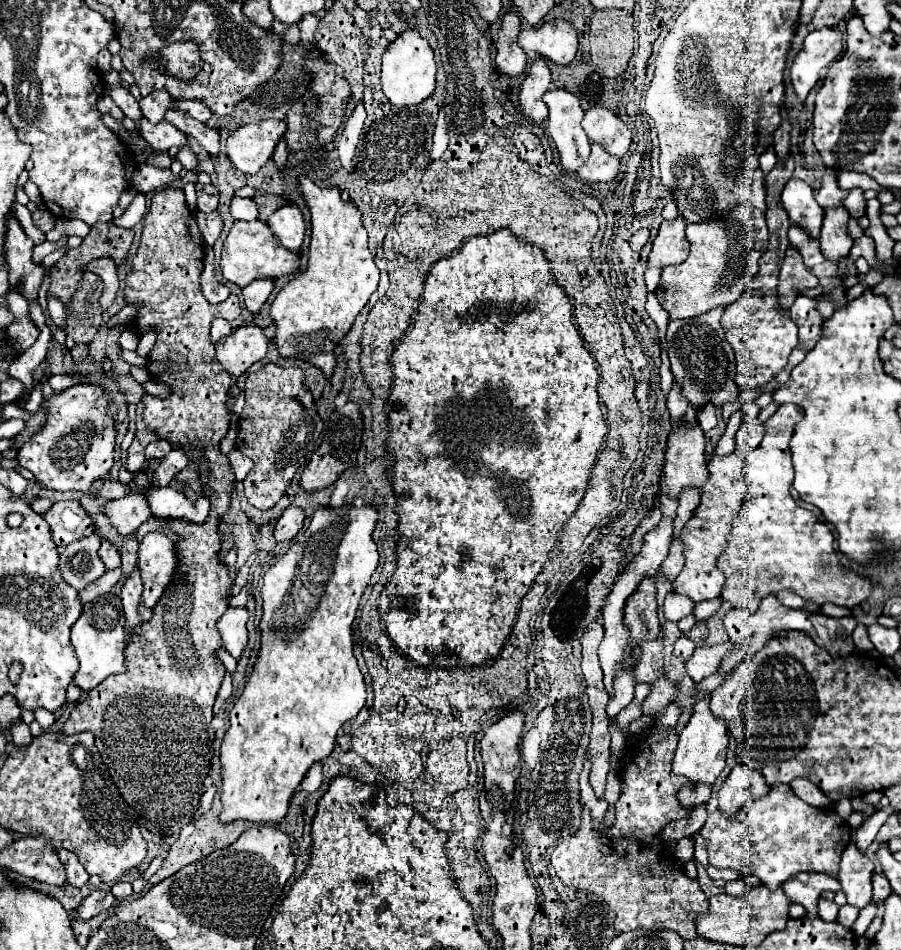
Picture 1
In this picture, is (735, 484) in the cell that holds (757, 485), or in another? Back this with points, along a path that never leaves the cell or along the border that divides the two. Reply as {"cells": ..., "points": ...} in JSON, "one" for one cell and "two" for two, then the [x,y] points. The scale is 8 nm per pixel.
{"cells":"two","points":[[728,538],[731,524],[741,513],[743,498],[748,490],[745,474],[743,474],[744,455],[759,447],[765,432]]}

